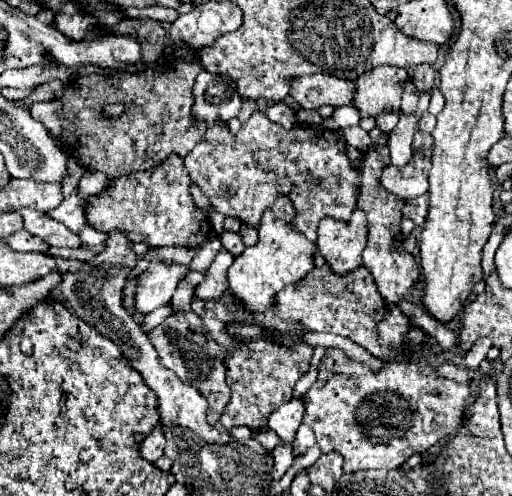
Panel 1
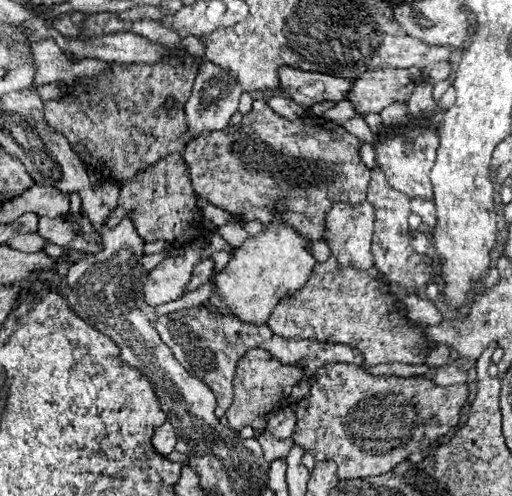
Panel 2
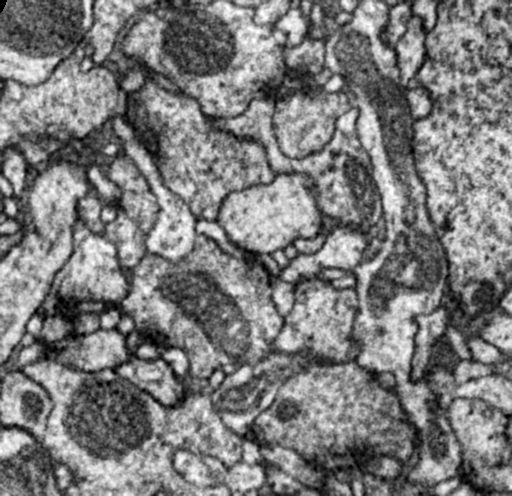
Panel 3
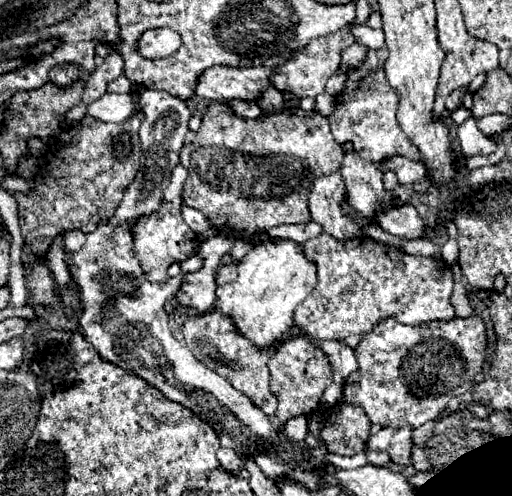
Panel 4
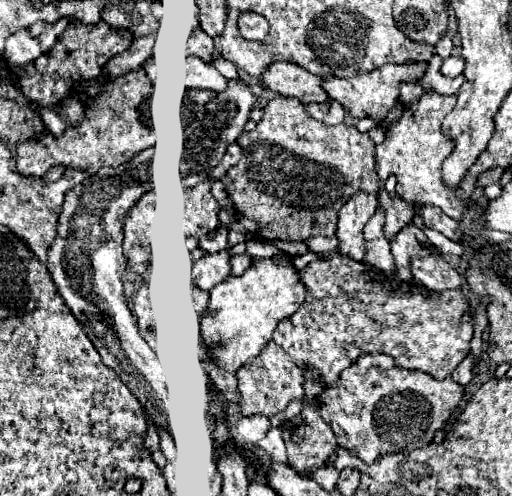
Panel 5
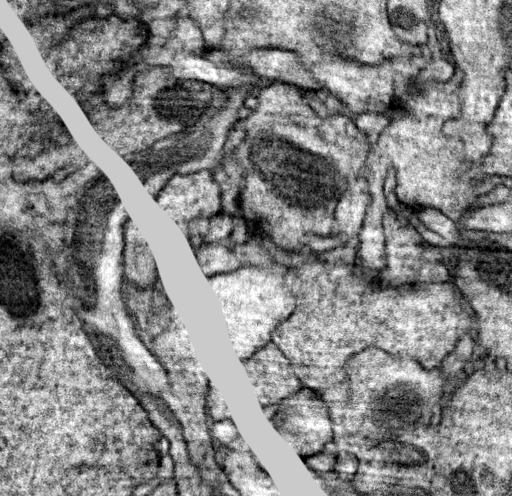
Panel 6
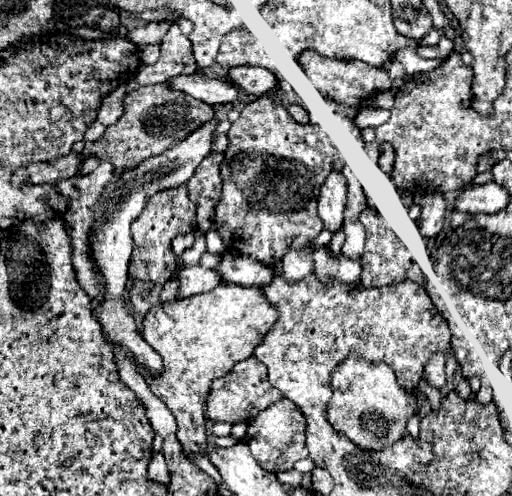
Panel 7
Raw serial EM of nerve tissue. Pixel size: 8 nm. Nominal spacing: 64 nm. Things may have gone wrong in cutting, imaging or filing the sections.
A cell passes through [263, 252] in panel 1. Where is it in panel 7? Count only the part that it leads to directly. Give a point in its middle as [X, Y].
[201, 339]

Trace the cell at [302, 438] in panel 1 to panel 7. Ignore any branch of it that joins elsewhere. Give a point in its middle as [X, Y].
[426, 495]

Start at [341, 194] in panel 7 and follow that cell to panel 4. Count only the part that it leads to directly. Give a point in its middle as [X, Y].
[328, 193]

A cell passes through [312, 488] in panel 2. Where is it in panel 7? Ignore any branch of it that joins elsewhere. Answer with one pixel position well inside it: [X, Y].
[323, 483]

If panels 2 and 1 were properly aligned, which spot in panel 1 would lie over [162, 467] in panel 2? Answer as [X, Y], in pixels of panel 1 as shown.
[154, 472]

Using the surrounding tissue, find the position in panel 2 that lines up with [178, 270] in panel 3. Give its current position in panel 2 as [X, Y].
[329, 191]

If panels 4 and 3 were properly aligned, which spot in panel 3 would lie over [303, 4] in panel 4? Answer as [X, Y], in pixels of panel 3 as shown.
[63, 405]

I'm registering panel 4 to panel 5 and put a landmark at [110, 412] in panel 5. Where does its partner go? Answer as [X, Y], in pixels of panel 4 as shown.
[184, 442]

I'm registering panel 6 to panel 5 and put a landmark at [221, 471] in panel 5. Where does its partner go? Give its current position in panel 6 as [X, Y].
[199, 473]

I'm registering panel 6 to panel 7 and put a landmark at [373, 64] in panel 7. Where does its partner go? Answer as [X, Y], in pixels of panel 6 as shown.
[371, 66]

